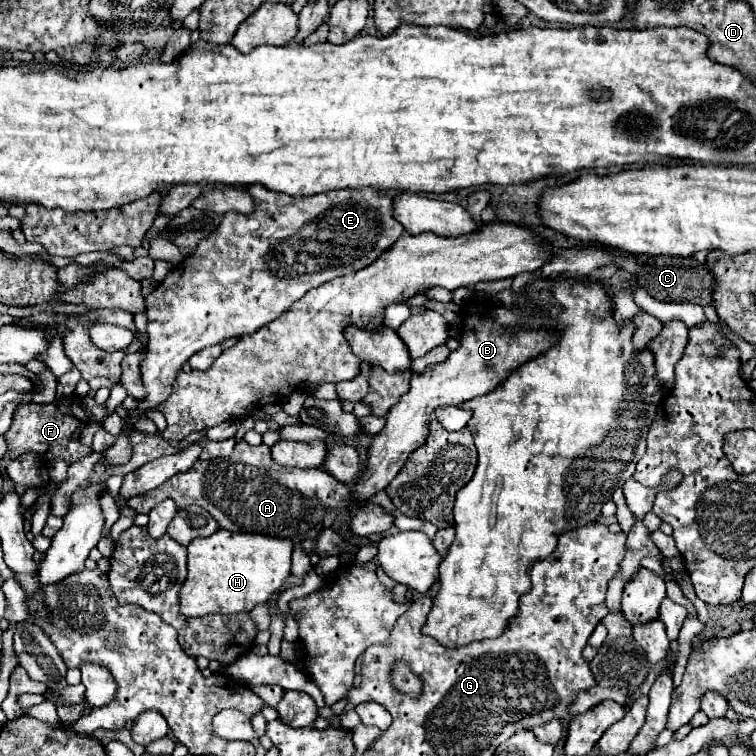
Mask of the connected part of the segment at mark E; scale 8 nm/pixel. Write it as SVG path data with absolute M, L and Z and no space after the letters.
M252 184L248 194L254 200L254 212L224 214L220 226L210 236L200 240L196 252L186 258L184 264L172 268L164 282L160 282L158 288L146 298L148 346L146 360L142 364L142 380L148 396L146 400L140 400L142 408L156 408L168 398L176 370L180 370L194 352L212 344L220 344L230 336L256 332L286 312L308 290L370 266L404 232L402 224L392 216L392 198L380 194L374 188L332 190L316 196L288 196L268 192L262 184Z

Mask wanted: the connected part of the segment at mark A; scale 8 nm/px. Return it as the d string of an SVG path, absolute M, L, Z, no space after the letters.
M244 440L236 442L236 448L228 458L228 462L198 460L188 472L180 472L160 488L146 492L144 496L132 498L128 506L140 514L148 514L152 506L168 498L164 494L170 494L178 508L184 508L188 504L204 508L224 530L254 532L282 538L294 538L300 532L304 534L310 532L312 528L318 528L322 524L328 506L348 508L352 500L348 486L336 482L336 478L330 476L326 470L284 468L270 458L270 450L266 444L250 446Z

